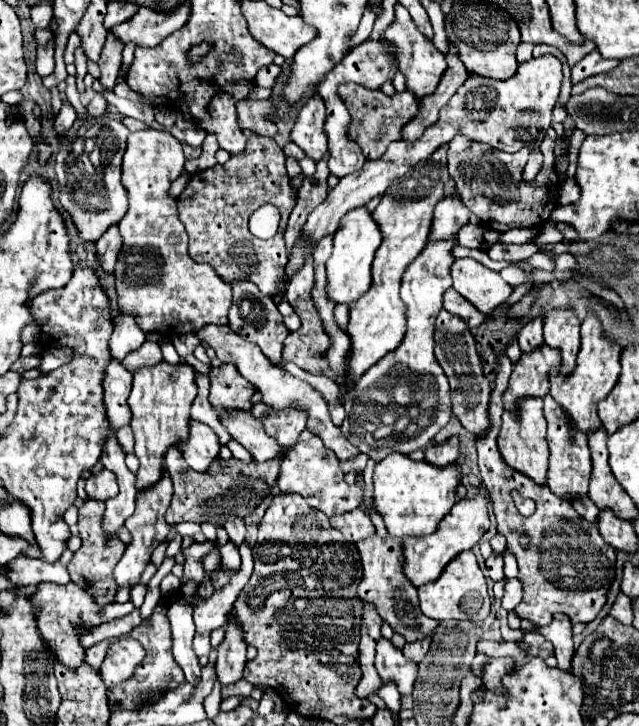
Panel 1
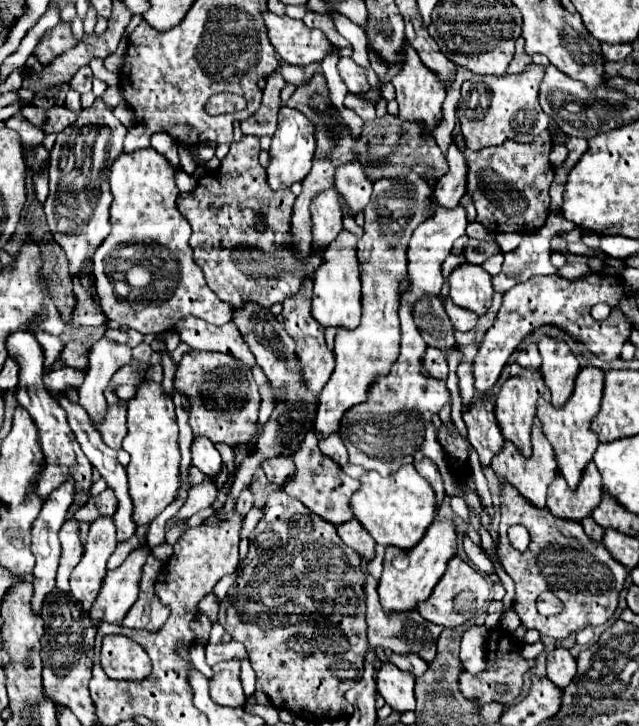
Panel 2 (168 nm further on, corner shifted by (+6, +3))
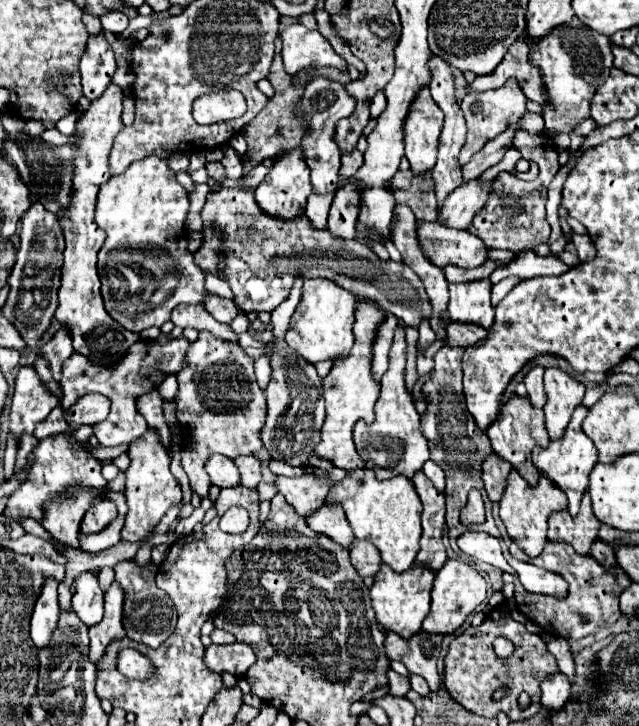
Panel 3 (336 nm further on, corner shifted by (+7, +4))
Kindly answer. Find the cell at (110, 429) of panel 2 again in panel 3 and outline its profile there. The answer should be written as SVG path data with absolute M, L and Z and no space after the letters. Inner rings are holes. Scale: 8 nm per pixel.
M174 336L166 344L158 344L158 342L150 342L150 340L140 340L112 368L100 368L100 366L88 362L86 356L72 354L62 364L62 378L60 378L62 408L70 408L84 394L90 394L90 392L104 394L112 402L112 406L110 406L108 418L104 422L100 422L100 424L94 424L94 434L96 434L100 446L130 444L132 440L140 438L146 432L146 420L136 410L136 400L140 396L144 396L144 394L152 392L152 390L158 390L158 386L168 376L176 376L186 366L188 346L190 346L190 342L184 336Z

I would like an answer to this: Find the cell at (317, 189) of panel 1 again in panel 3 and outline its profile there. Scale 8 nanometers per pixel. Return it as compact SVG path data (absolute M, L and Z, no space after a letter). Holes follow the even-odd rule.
M410 170L398 172L392 178L392 192L396 202L408 204L418 220L434 222L438 218L432 172L426 172L424 176L414 176Z

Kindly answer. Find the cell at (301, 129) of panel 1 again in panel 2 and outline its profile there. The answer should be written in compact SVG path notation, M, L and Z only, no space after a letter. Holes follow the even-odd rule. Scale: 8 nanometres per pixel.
M281 107L279 111L279 127L271 141L271 163L267 167L269 185L271 189L285 189L291 187L293 181L301 181L311 171L311 161L315 153L315 127L313 123L299 111Z

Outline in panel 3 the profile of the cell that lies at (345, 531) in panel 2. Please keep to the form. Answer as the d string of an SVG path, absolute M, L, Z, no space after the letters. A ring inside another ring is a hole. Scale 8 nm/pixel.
M354 540L352 548L350 548L350 558L362 578L376 576L378 568L382 566L380 554L374 550L374 546L368 540Z

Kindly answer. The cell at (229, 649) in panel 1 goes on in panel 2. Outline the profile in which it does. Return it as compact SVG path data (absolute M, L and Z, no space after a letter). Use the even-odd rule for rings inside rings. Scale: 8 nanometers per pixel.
M223 661L211 667L213 677L209 679L211 699L219 705L241 707L245 703L245 695L239 681L239 661Z

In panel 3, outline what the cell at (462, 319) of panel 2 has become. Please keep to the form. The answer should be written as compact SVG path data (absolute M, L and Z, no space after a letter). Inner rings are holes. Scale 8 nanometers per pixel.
M450 324L446 328L448 334L448 344L450 346L460 346L460 348L468 348L480 340L484 340L484 336L488 334L484 328L476 326L476 324Z

